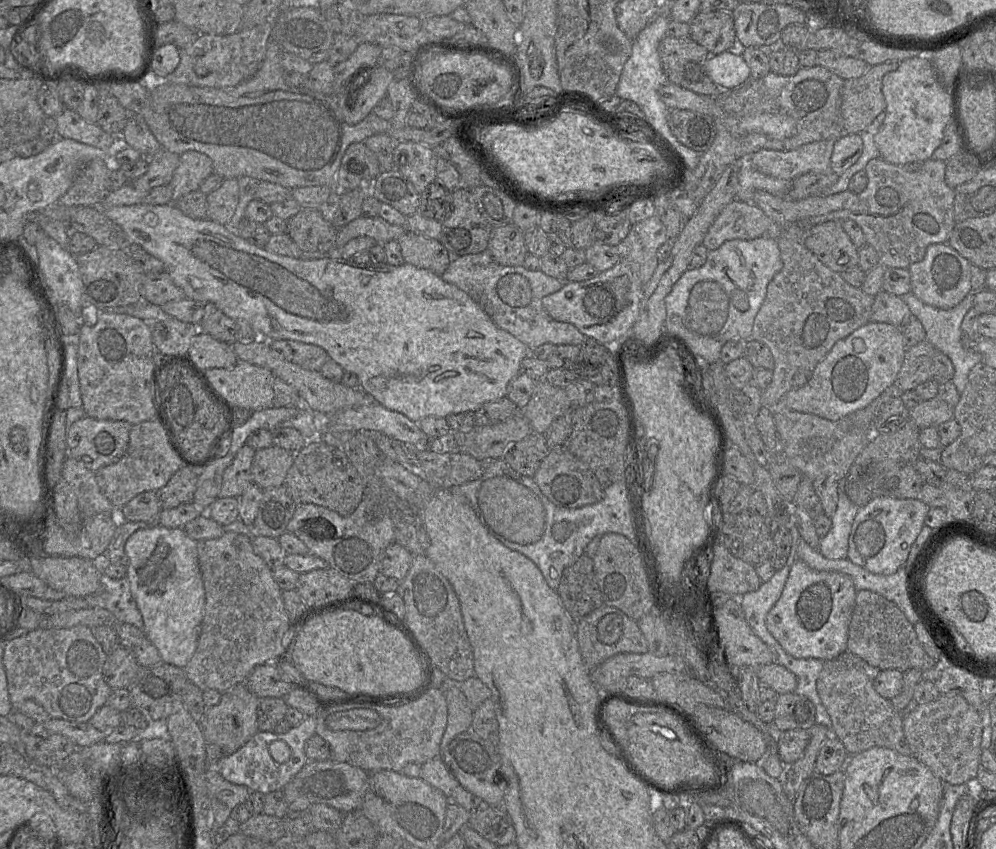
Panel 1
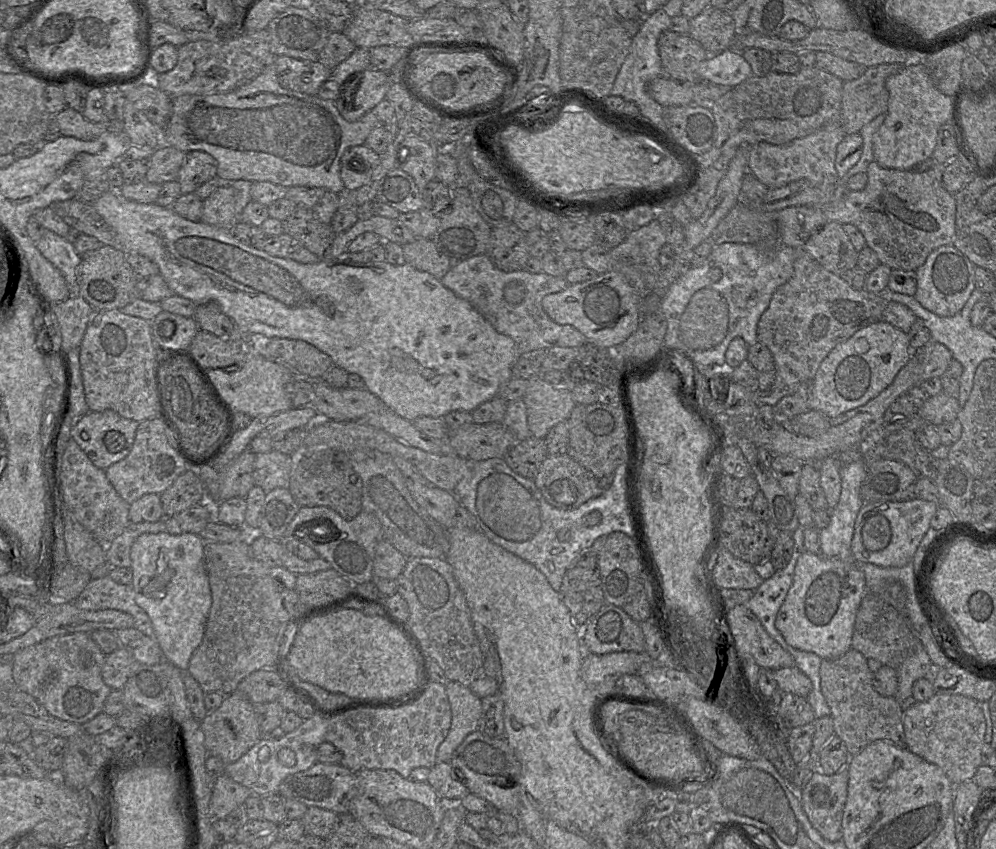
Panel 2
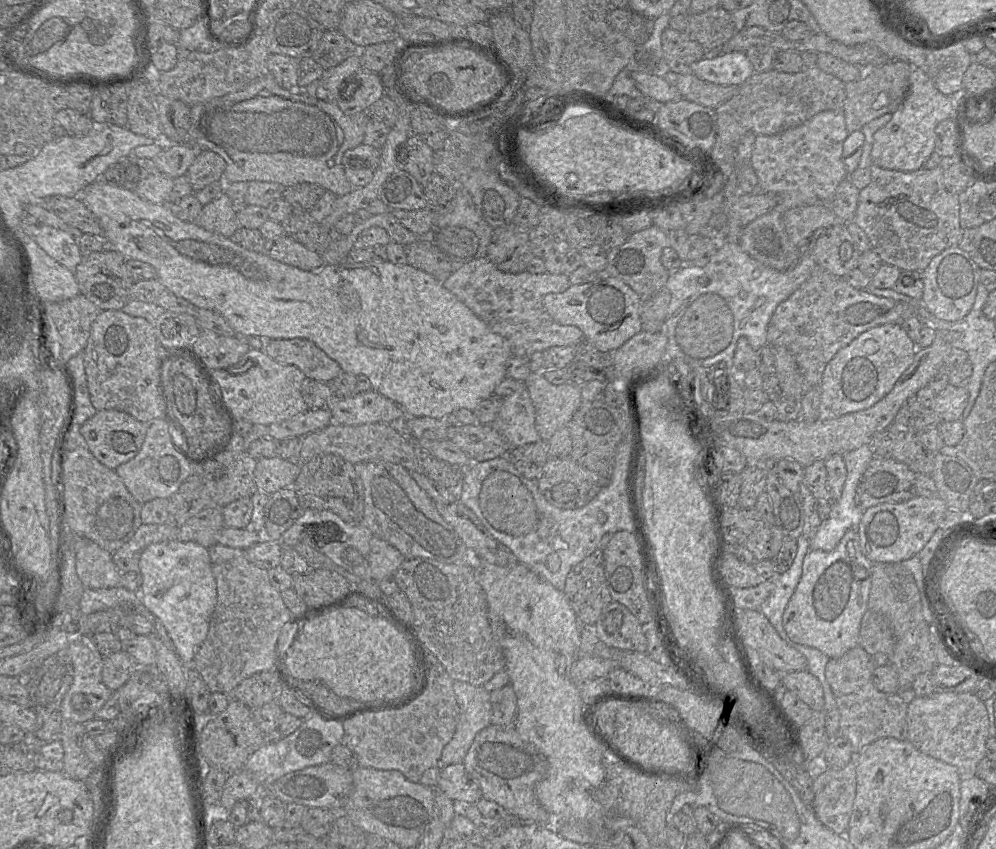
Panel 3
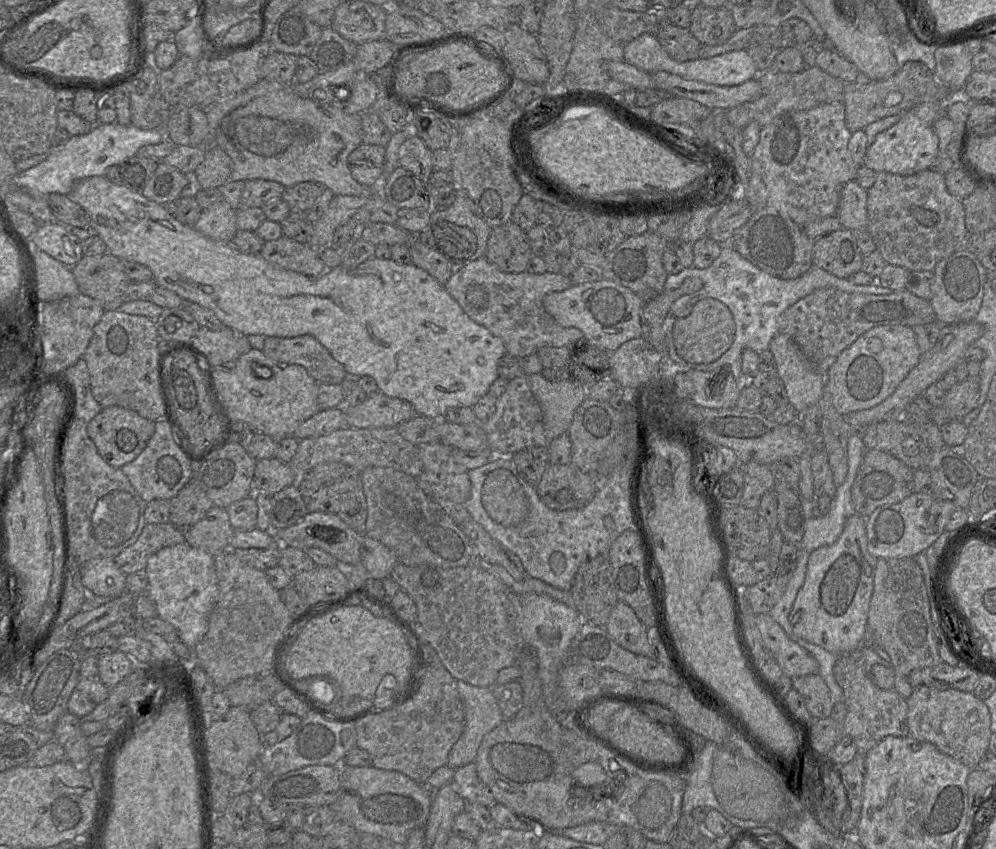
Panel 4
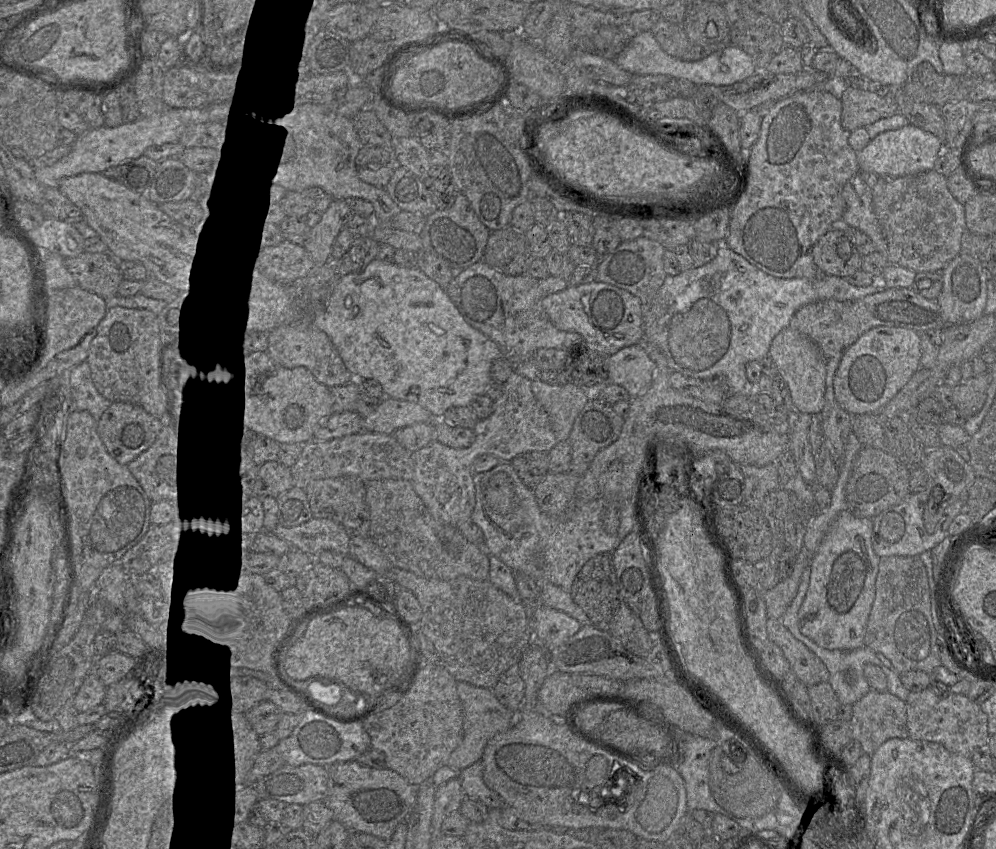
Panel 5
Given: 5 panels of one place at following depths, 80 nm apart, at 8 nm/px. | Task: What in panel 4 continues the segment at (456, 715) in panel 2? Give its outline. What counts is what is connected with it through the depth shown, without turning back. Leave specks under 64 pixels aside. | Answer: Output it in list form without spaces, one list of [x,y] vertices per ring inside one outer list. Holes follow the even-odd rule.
[[[458,680],[457,690],[464,706],[465,728],[460,738],[453,745],[448,754],[446,765],[454,769],[474,762],[484,735],[504,720],[503,714],[496,698],[493,695],[491,687],[473,686],[463,680]]]

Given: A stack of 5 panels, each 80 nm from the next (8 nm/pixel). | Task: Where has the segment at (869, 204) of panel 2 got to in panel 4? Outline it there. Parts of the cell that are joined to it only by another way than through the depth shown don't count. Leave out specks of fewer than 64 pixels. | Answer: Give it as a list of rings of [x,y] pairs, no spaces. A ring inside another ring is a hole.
[[[926,169],[912,175],[876,173],[875,183],[867,190],[867,231],[887,264],[908,271],[933,271],[935,265],[965,247],[968,231],[960,199],[952,196],[945,185],[945,175]]]

